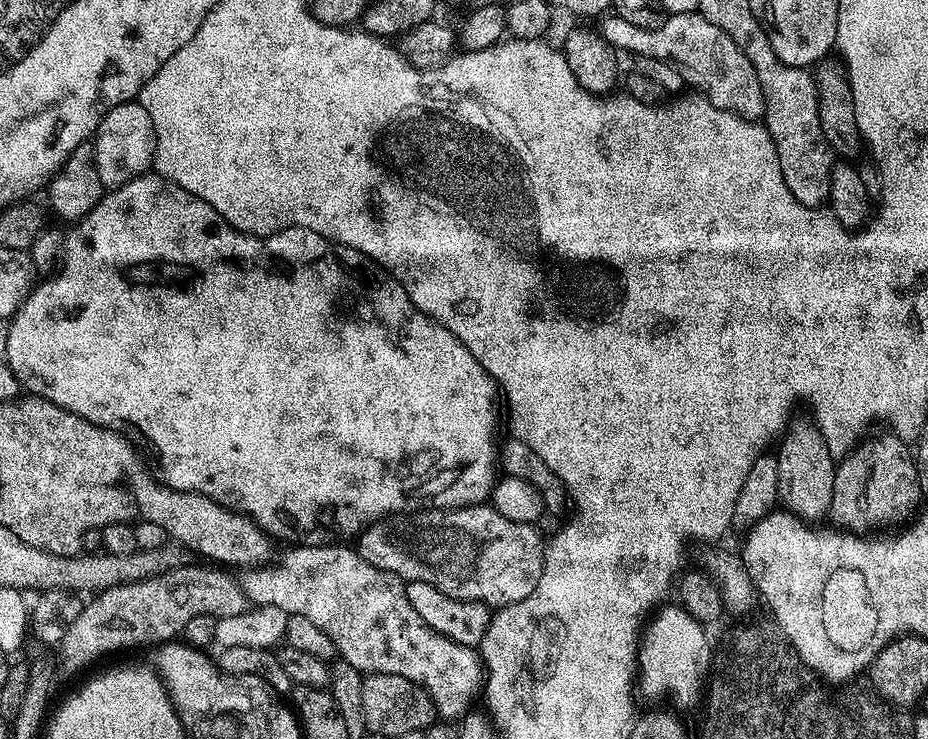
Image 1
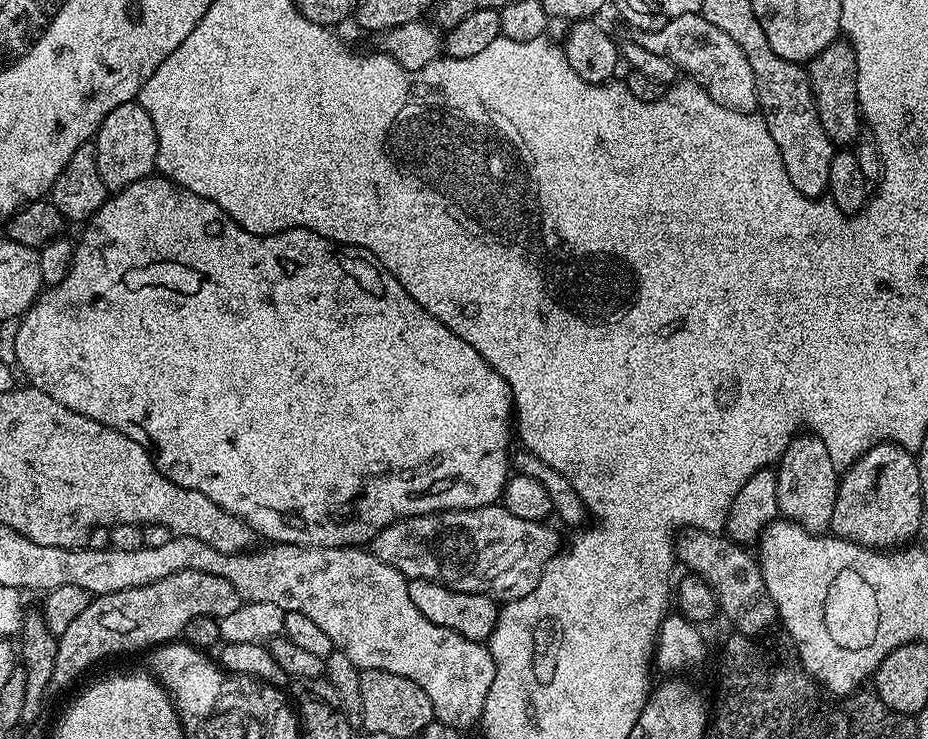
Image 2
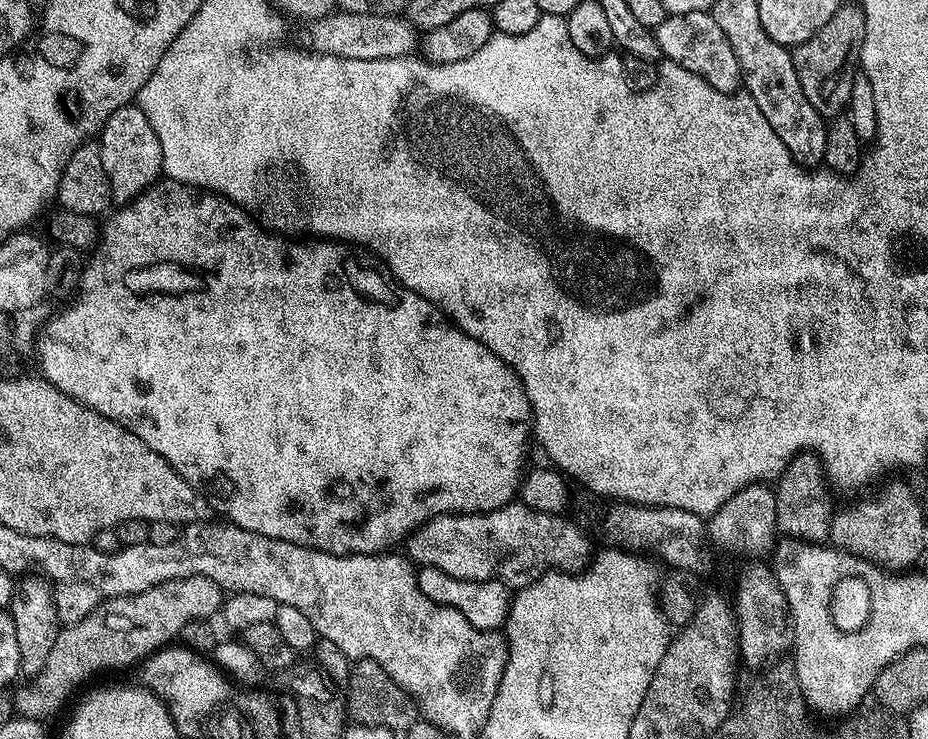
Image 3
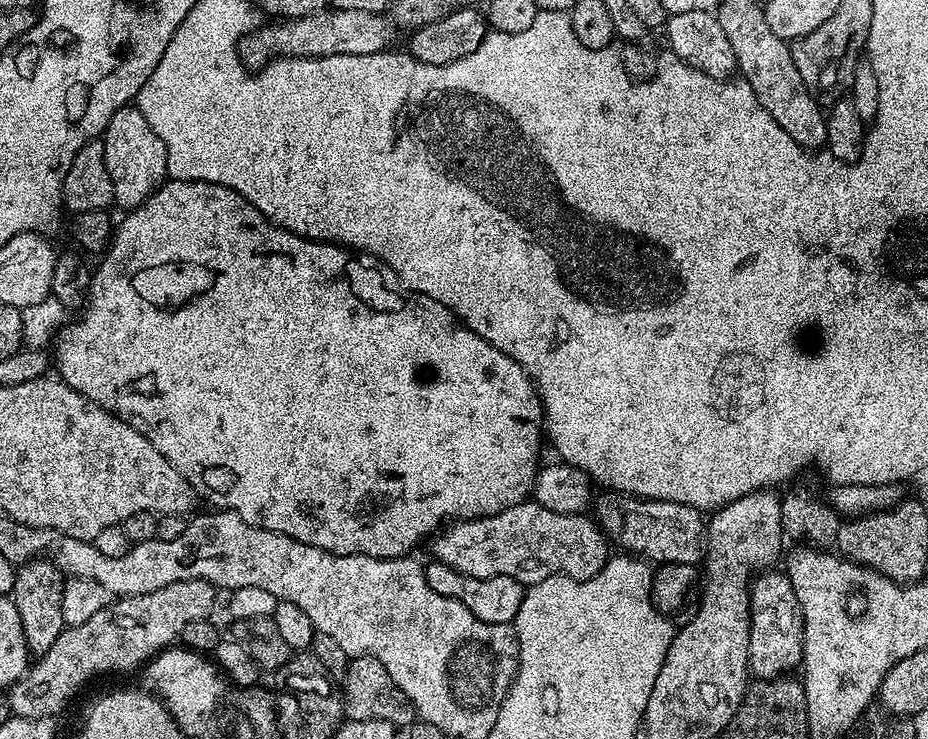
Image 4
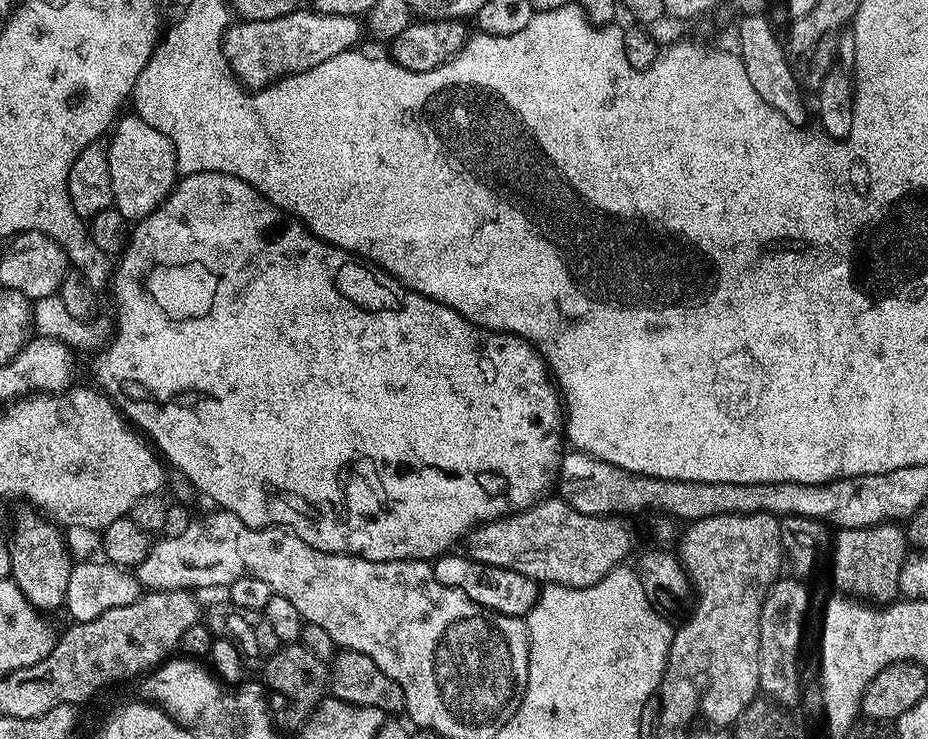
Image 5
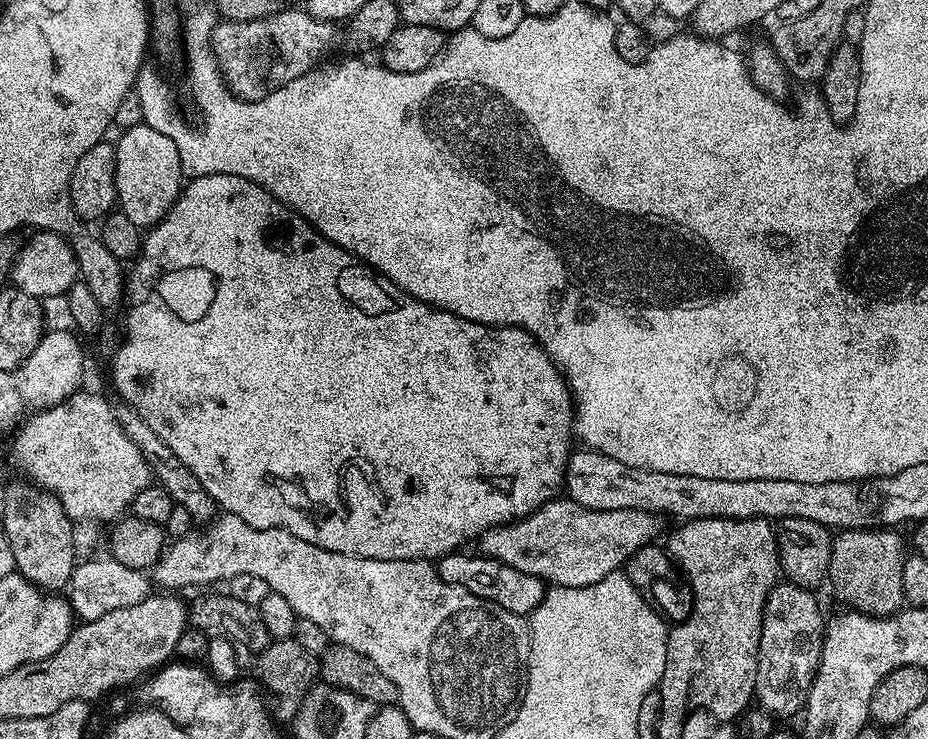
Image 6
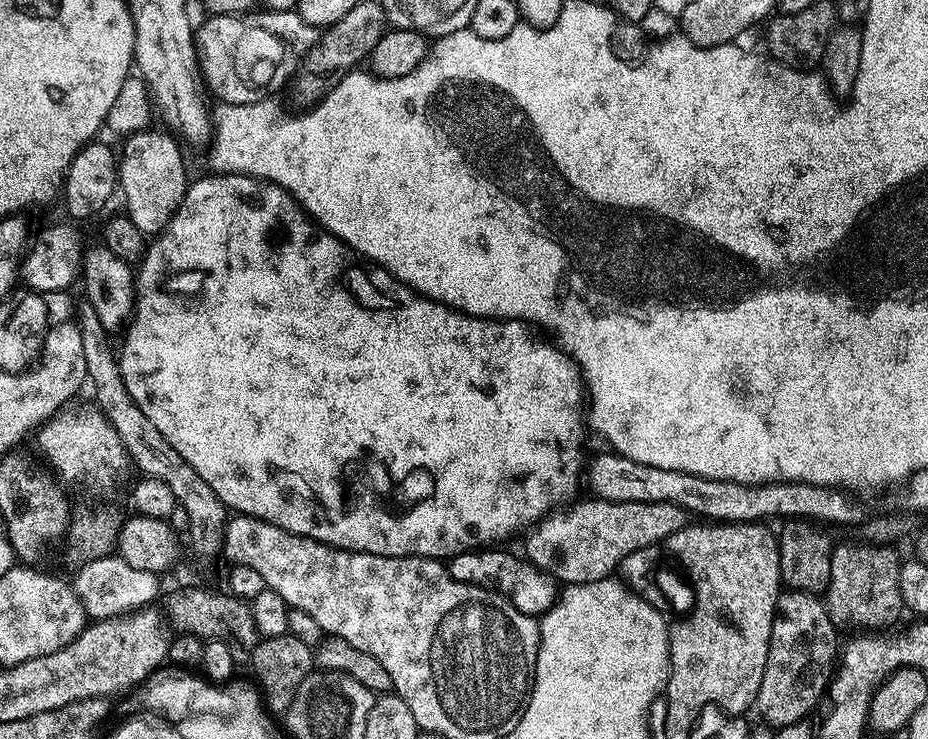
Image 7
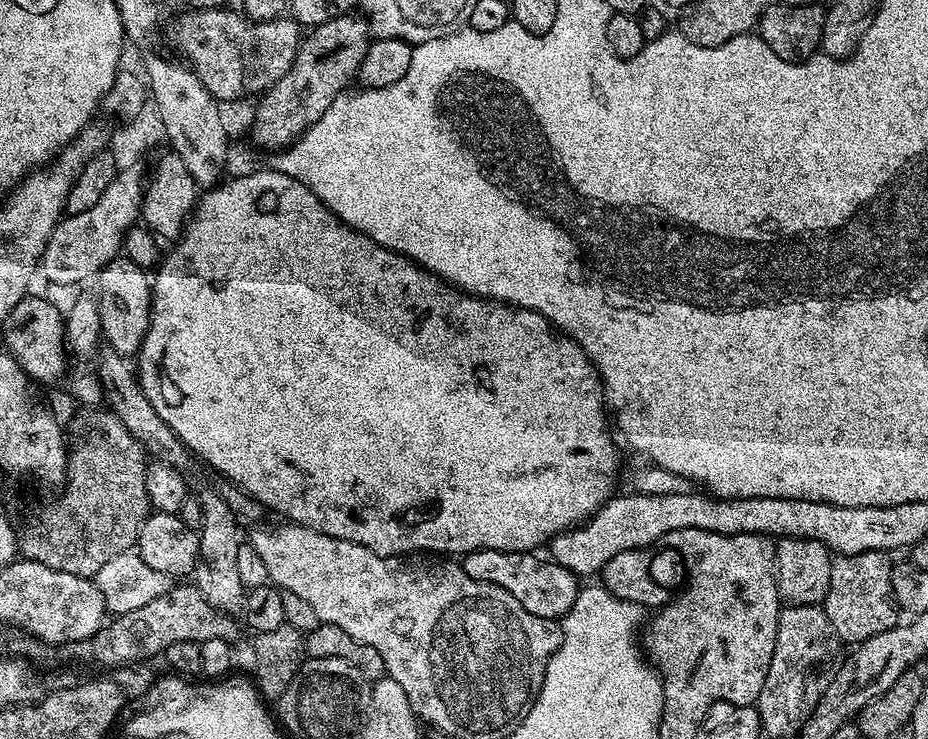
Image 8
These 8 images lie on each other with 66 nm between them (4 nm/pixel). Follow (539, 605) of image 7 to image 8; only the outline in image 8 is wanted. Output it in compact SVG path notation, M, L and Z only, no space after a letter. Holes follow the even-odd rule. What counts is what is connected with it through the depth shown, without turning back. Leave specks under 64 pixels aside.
M478 550L467 553L463 557L462 566L470 578L478 582L486 582L494 586L502 586L530 614L534 614L543 620L559 621L574 606L578 591L578 577L570 570L566 570L555 560L545 558L539 560L539 555L532 552L503 552L502 550Z

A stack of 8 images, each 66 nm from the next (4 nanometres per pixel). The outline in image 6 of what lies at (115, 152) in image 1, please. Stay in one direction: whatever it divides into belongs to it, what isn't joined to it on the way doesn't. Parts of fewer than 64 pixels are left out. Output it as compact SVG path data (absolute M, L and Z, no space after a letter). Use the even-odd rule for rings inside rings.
M136 122L133 128L128 128L120 136L120 141L115 141L116 149L116 198L119 211L124 212L126 218L130 218L134 226L139 230L147 230L153 224L160 223L165 214L174 206L174 202L182 191L182 185L186 177L180 169L178 158L178 146L166 134L158 134L149 124Z

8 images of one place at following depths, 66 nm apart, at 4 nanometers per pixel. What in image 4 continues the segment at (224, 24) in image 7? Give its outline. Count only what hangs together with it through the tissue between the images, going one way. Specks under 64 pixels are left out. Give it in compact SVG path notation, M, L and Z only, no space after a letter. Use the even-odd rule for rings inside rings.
M325 10L297 20L276 22L273 28L257 27L240 39L243 63L249 69L259 70L273 58L286 56L337 56L350 54L378 54L393 47L394 25L387 15L366 10Z

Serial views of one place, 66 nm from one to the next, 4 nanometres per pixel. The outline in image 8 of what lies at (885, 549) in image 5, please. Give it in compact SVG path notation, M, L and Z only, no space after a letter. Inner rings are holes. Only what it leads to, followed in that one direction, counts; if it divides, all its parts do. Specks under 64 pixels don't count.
M882 552L836 556L830 570L830 586L824 595L823 610L834 634L845 645L857 646L864 640L895 628L898 605L892 596L893 561Z

